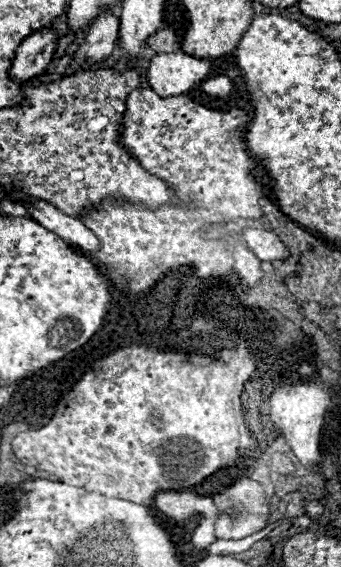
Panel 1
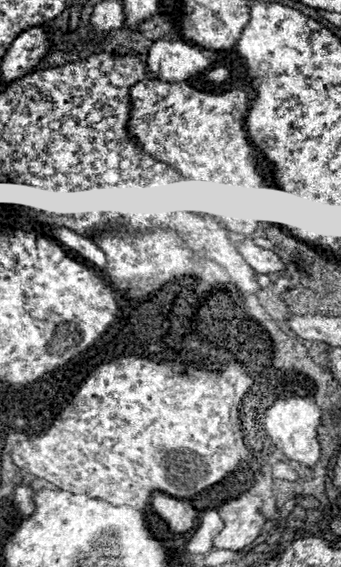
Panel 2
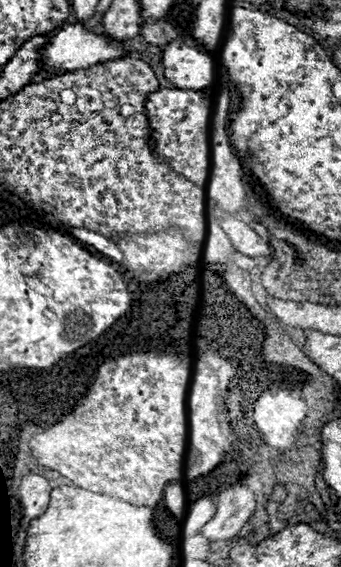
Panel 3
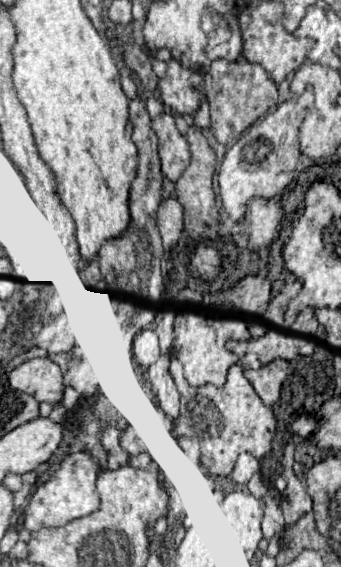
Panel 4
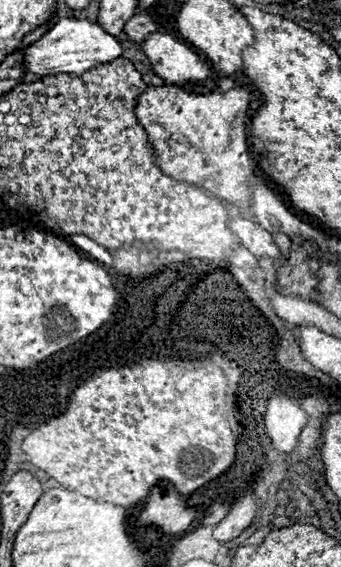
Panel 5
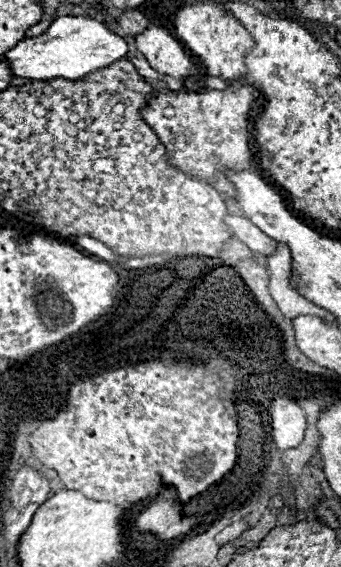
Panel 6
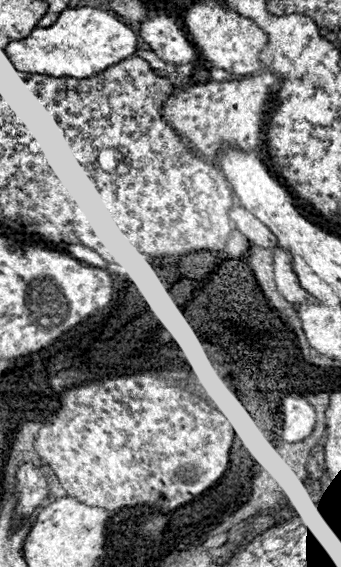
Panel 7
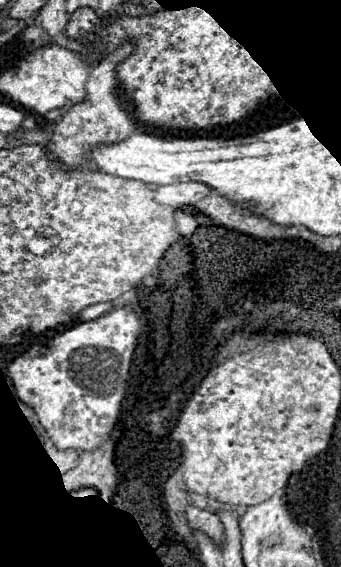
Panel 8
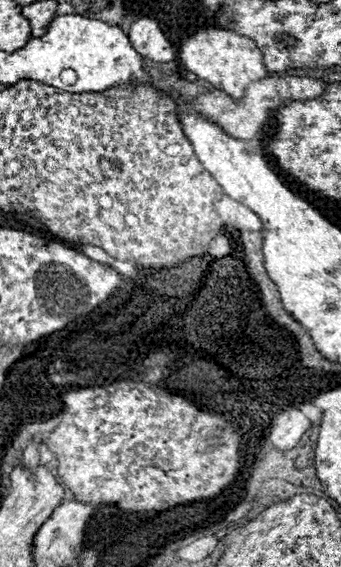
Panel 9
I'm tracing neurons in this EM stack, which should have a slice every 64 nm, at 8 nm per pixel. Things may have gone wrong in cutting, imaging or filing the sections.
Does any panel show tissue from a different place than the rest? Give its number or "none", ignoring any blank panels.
4

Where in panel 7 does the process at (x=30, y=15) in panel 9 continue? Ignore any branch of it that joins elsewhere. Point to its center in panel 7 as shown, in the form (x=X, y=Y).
(x=58, y=0)

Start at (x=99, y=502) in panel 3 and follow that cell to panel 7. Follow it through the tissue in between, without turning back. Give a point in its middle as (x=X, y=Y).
(x=66, y=538)

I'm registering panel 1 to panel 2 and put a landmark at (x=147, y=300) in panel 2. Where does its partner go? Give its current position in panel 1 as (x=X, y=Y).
(x=148, y=288)

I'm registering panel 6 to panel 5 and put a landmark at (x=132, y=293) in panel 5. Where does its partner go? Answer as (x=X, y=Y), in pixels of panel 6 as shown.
(x=135, y=288)

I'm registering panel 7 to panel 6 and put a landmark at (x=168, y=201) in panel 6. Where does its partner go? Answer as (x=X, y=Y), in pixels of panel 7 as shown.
(x=178, y=194)

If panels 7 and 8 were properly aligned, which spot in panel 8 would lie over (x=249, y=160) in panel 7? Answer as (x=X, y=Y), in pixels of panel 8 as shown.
(x=138, y=148)

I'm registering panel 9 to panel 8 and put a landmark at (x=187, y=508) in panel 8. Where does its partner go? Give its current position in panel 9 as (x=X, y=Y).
(x=29, y=456)

